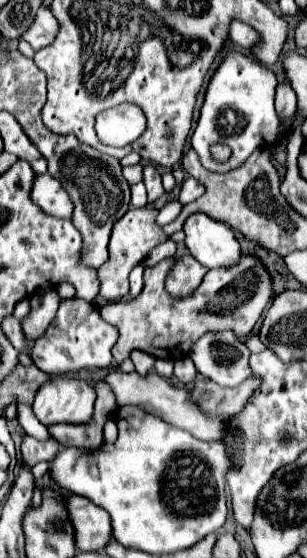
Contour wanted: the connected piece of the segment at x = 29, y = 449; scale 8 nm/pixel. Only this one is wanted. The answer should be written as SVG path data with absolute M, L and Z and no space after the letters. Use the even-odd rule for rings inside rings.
M26 436L20 450L22 450L24 466L32 468L34 464L38 464L38 462L42 462L42 460L46 460L46 462L54 460L54 456L56 456L58 450L60 450L60 444L58 444L56 440L40 442L40 440L32 438L32 436Z

